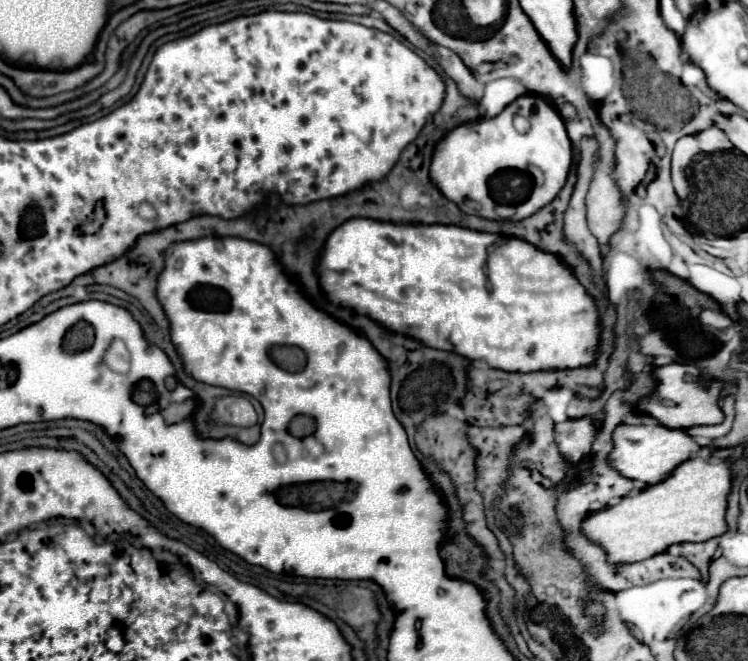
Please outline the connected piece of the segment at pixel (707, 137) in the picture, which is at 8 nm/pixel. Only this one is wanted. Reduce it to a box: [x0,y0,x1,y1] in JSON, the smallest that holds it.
[696,127,732,153]

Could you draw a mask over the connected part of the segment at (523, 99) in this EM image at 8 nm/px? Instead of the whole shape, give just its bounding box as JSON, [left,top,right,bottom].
[430,95,572,221]

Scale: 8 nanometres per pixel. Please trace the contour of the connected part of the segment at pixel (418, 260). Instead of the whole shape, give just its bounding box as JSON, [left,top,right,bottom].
[316,217,598,371]

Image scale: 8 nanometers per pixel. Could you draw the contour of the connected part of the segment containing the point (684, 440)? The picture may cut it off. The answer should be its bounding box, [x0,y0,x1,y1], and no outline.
[608,425,700,485]

